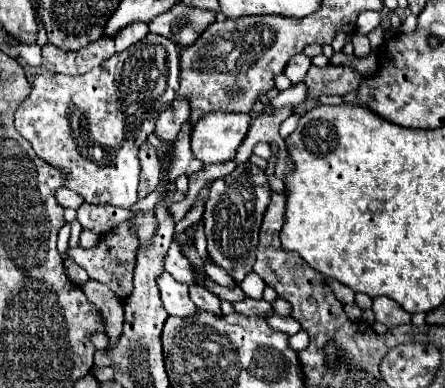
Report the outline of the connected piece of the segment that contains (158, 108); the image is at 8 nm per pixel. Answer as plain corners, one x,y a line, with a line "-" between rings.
148,34
128,50
114,54
102,66
82,74
66,76
42,72
32,84
30,96
16,110
16,128
32,144
34,152
68,172
66,186
76,190
90,204
112,204
112,206
132,206
138,202
138,178
140,162
138,148
150,132
154,132
154,122
160,112
168,110
176,98
180,76
180,56
178,46
158,34

